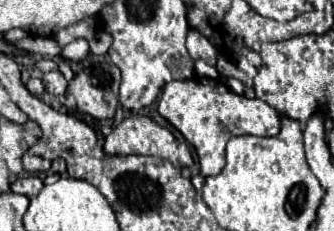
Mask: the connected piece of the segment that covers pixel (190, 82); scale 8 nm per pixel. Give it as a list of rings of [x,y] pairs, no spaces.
[[[193,77],[185,81],[171,81],[163,87],[157,111],[167,119],[197,151],[201,175],[217,175],[225,167],[225,145],[237,135],[273,137],[281,131],[281,115],[261,99],[247,99],[233,93],[219,79]]]

